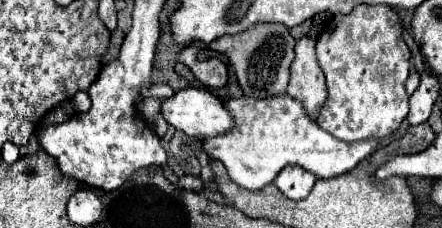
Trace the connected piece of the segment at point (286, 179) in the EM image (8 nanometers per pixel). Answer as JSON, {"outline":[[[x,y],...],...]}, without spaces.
{"outline":[[[288,165],[288,169],[282,169],[274,179],[276,187],[288,199],[304,199],[312,191],[314,181],[316,181],[316,175],[308,173],[306,169],[300,169],[298,165]]]}

